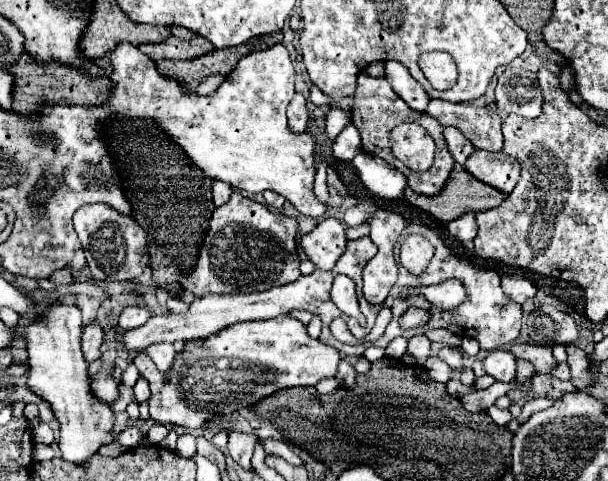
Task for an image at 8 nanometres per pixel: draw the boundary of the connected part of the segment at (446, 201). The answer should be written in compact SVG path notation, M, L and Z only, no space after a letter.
M454 164L452 174L450 174L450 180L448 180L446 188L444 188L438 196L420 196L420 194L412 192L410 188L406 188L406 200L408 200L410 204L418 206L420 210L432 214L434 218L438 218L438 220L442 220L442 222L456 220L456 218L460 218L460 216L464 216L464 214L468 214L468 212L484 212L484 210L488 210L488 208L496 208L496 206L500 206L506 198L508 198L506 192L500 192L500 190L496 190L496 188L492 188L492 186L488 186L488 184L476 180L476 178L474 178L464 166L460 166L460 164Z

